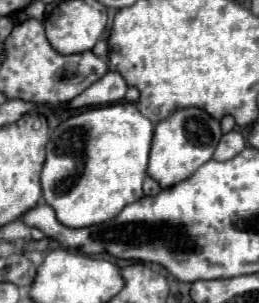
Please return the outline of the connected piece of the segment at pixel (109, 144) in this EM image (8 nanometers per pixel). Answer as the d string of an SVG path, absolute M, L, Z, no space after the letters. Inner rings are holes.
M117 102L109 106L89 108L81 114L63 120L47 142L47 160L41 172L43 198L55 208L57 220L69 228L85 228L91 224L103 224L113 220L127 204L143 196L143 180L147 174L149 146L153 140L153 124L147 120L135 103Z

